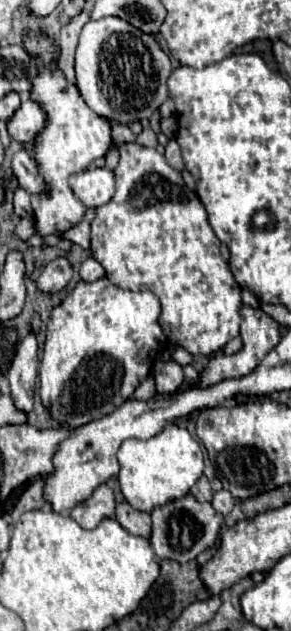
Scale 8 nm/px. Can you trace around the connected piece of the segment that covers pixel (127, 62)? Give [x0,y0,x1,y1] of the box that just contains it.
[75,16,171,124]

